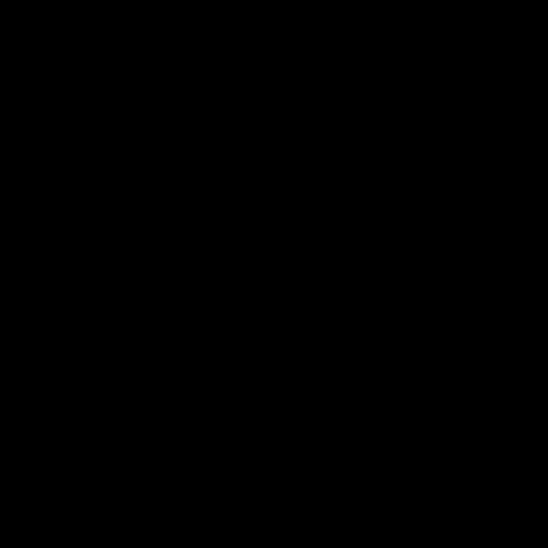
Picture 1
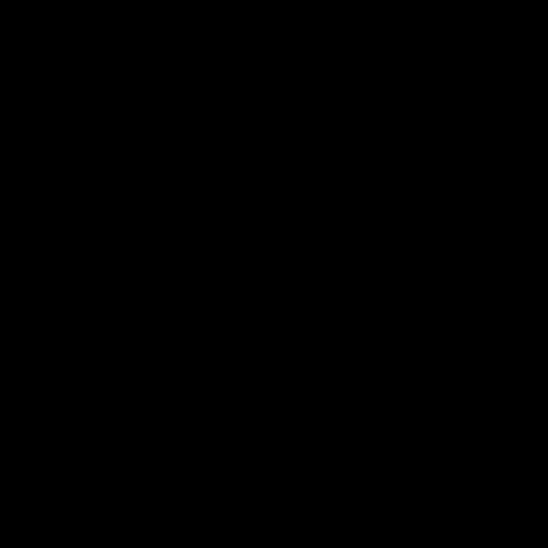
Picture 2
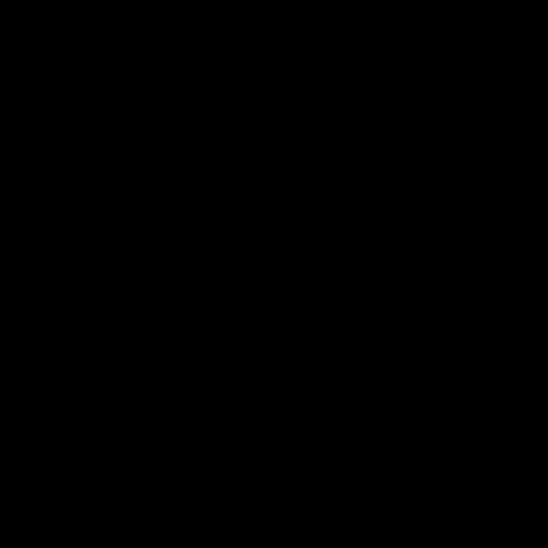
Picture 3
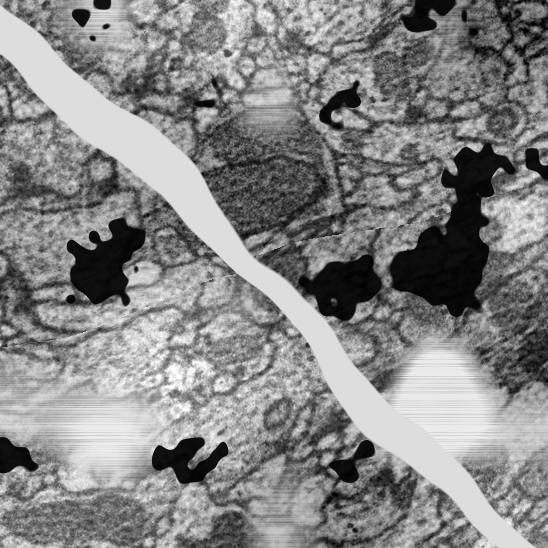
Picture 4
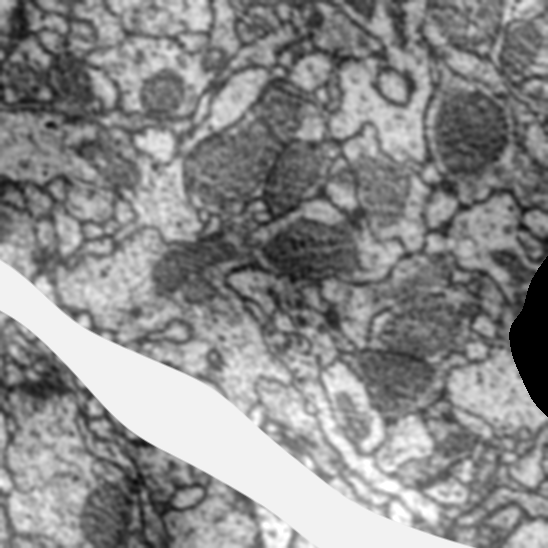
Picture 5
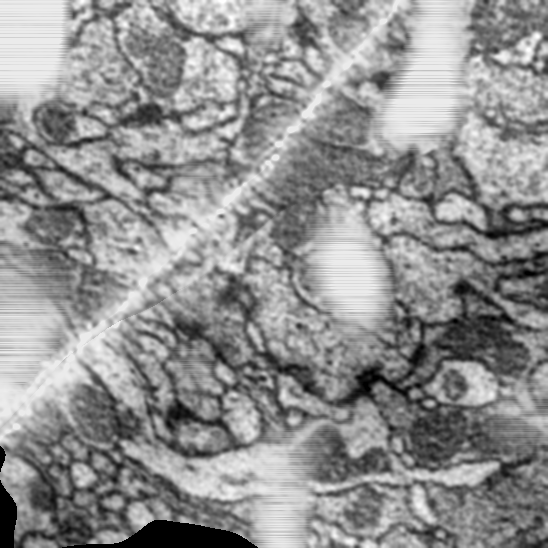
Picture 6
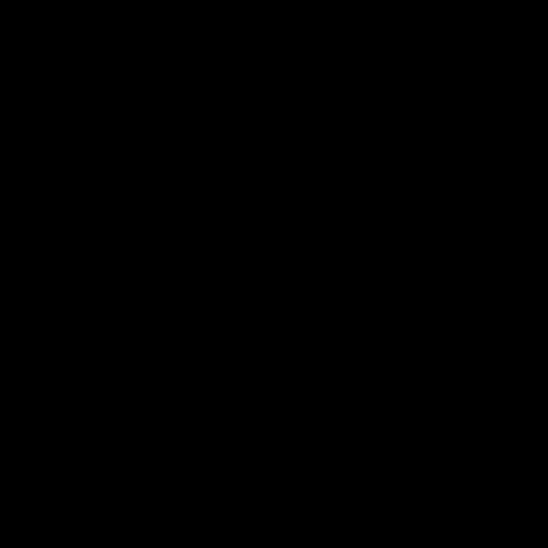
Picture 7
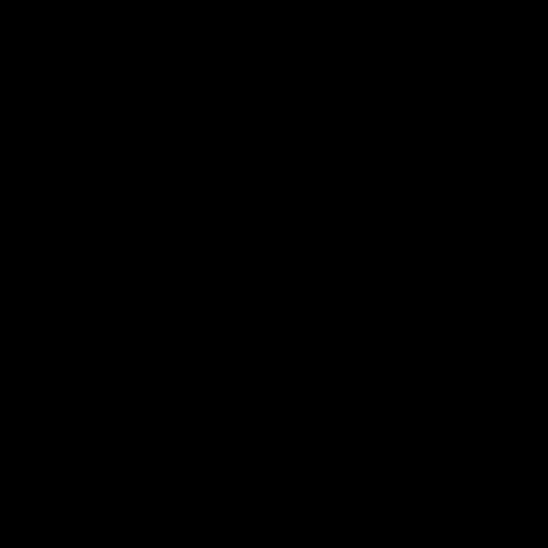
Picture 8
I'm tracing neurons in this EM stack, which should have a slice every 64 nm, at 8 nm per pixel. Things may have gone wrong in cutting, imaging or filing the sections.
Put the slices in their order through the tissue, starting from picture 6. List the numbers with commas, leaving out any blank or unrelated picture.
6, 4, 5

